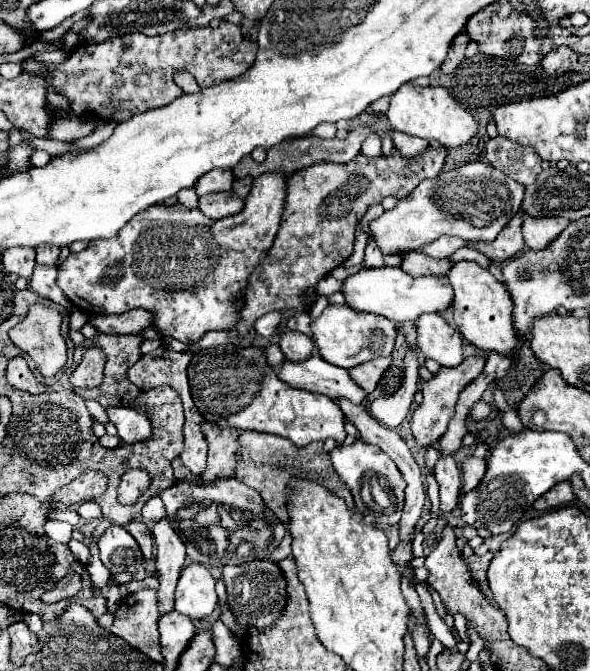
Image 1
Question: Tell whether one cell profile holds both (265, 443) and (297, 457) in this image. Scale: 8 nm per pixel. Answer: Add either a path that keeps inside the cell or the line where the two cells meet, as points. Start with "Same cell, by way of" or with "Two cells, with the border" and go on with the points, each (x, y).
Same cell, by way of (281, 446)

